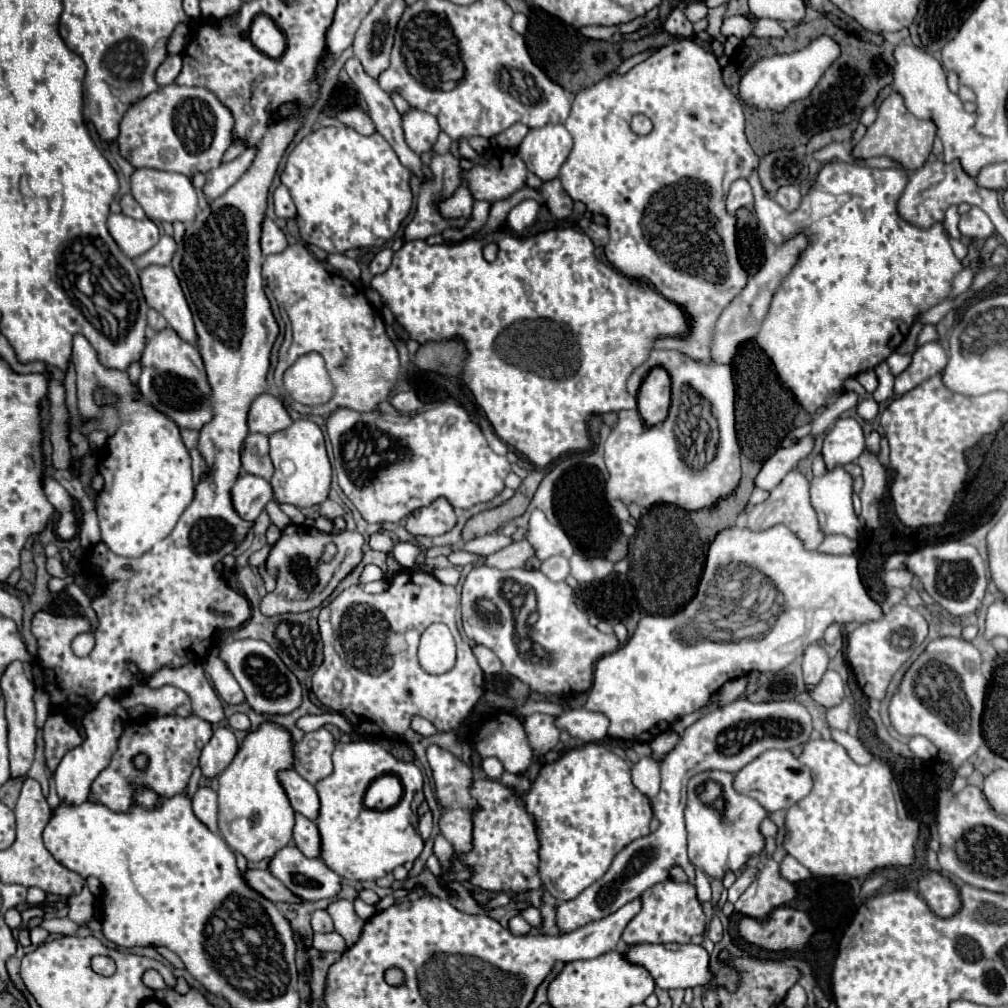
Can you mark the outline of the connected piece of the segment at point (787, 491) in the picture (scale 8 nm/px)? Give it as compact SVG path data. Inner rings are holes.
M791 470L781 480L781 484L771 490L769 498L763 504L757 504L747 514L747 528L751 528L751 530L765 530L765 528L775 526L775 524L783 524L783 526L791 528L805 542L807 550L817 550L817 546L825 538L825 534L819 526L819 520L817 520L817 512L813 510L813 506L809 502L809 482L799 470Z

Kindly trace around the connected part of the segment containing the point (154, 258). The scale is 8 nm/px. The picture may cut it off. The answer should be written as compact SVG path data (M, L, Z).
M163 234L161 240L159 240L151 250L147 250L145 254L141 254L141 256L135 258L135 266L137 266L139 270L143 270L143 268L147 268L147 266L151 266L151 264L167 266L167 264L171 264L173 254L175 254L175 240L173 240L171 236L165 236L165 234Z

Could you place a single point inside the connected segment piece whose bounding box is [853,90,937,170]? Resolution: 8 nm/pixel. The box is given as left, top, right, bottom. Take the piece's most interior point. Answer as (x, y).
(896, 133)

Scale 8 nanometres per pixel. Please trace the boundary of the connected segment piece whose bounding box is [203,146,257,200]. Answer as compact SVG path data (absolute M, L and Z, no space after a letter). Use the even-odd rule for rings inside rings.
M247 146L235 160L223 162L221 166L209 170L207 172L207 184L203 188L205 194L207 194L207 198L215 200L221 194L225 194L227 188L233 186L245 174L245 170L251 166L255 154L257 154L257 148L255 146Z

